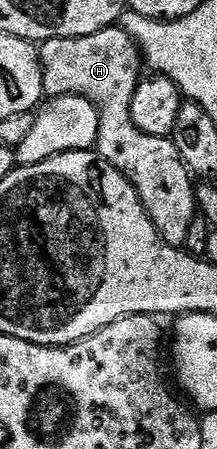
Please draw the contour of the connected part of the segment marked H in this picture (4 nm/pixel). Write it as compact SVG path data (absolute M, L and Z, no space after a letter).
M121 27L102 29L93 35L84 37L54 37L38 46L39 63L43 66L43 92L52 97L84 97L93 102L99 109L99 130L95 140L95 149L104 157L137 191L149 219L163 236L163 241L176 247L186 246L189 235L189 223L197 216L195 207L195 185L192 174L188 173L181 155L171 137L145 135L133 123L131 104L133 91L137 91L141 74L145 69L143 54L139 52L138 43Z

